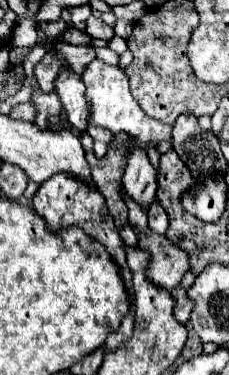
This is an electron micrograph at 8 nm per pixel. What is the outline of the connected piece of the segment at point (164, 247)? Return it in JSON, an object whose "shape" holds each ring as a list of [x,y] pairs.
{"shape":[[[138,230],[134,232],[138,234],[138,244],[152,254],[148,278],[166,290],[176,288],[182,276],[190,270],[188,252],[176,246],[174,242],[170,242],[168,238],[164,238],[164,234],[156,234],[156,232],[140,234]]]}

